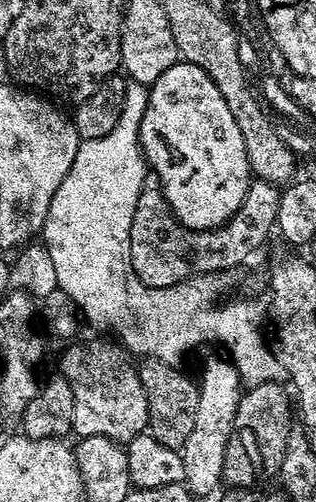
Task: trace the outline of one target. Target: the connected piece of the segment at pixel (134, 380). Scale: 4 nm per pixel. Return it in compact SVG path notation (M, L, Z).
M91 340L88 344L79 344L80 342L72 343L63 352L63 357L60 358L59 364L61 367L61 375L69 382L70 389L73 390L73 432L76 437L82 438L84 436L104 436L116 442L126 442L140 435L146 429L147 415L149 414L149 406L145 402L145 390L141 386L141 378L137 371L136 365L131 365L132 361L129 359L128 353L124 351L118 343L110 344L107 340Z

